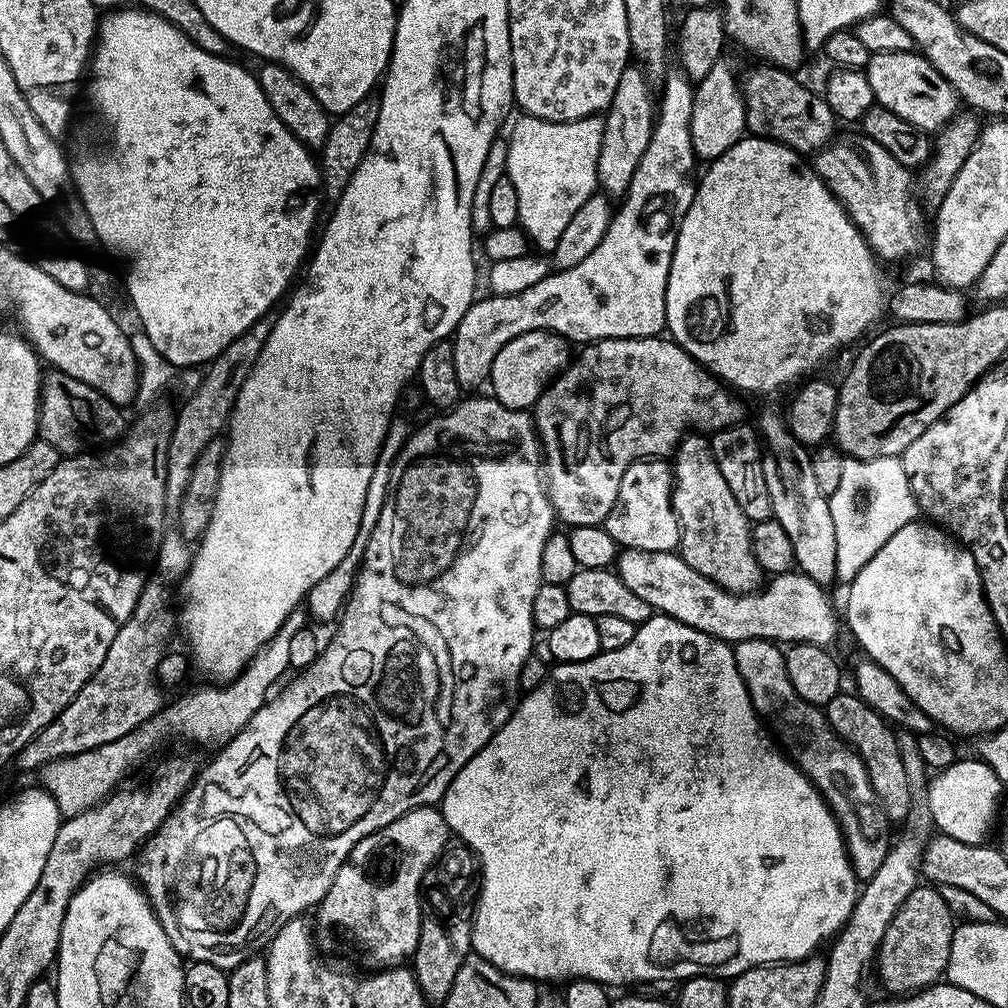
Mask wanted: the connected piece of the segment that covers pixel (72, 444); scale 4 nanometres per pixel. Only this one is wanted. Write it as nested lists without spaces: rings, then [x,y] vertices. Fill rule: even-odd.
[[[48,370],[40,382],[39,439],[50,442],[61,457],[79,456],[89,450],[111,445],[126,431],[126,420],[117,405],[112,404],[94,386],[70,378],[70,374]]]

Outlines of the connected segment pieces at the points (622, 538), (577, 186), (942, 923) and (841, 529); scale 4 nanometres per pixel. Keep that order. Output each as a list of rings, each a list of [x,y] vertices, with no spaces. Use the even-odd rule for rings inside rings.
[[[664,458],[635,460],[622,474],[622,486],[618,486],[616,504],[604,519],[602,527],[614,538],[621,549],[676,552],[680,546],[680,523],[672,509],[672,485],[674,472]]]
[[[525,114],[517,117],[511,121],[512,136],[507,137],[506,174],[514,182],[514,190],[518,190],[518,224],[541,253],[550,254],[570,218],[578,214],[578,206],[597,191],[604,118],[597,114],[574,122],[550,122]]]
[[[919,886],[902,903],[890,922],[878,951],[880,980],[885,993],[899,998],[931,988],[947,973],[954,917],[935,887]],[[928,887],[928,888],[925,888]]]
[[[887,456],[886,458],[874,458],[873,460],[845,459],[842,466],[842,479],[838,490],[828,497],[830,516],[834,518],[834,532],[836,534],[836,545],[839,546],[838,558],[836,559],[836,580],[841,585],[851,584],[858,570],[902,530],[902,526],[913,523],[917,519],[918,509],[916,499],[910,490],[910,482],[906,478],[903,459],[899,456]]]

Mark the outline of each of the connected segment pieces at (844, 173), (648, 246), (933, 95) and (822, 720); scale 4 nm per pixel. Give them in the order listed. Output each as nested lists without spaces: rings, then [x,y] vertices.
[[[863,134],[842,136],[815,153],[814,167],[844,205],[856,229],[881,261],[904,260],[918,255],[923,248],[925,251],[930,244],[930,224],[924,221],[924,208],[912,189],[913,173],[874,138]]]
[[[672,70],[665,75],[662,87],[664,93],[658,96],[658,111],[654,116],[650,146],[646,146],[646,154],[642,154],[642,162],[638,162],[638,170],[634,170],[634,178],[630,180],[627,192],[612,213],[606,238],[602,238],[602,242],[598,242],[598,246],[594,246],[591,254],[582,258],[578,266],[549,271],[542,282],[534,282],[534,286],[526,286],[526,290],[518,294],[488,294],[485,300],[473,300],[462,322],[458,322],[451,341],[454,368],[461,389],[468,390],[478,387],[482,382],[484,384],[489,379],[498,352],[514,338],[530,331],[556,333],[576,346],[610,338],[658,336],[665,331],[668,322],[666,282],[682,218],[686,218],[686,210],[690,210],[690,202],[694,202],[698,157],[690,138],[690,114],[694,110],[696,93],[694,82],[683,70]]]
[[[919,51],[871,53],[866,75],[879,107],[890,109],[926,133],[939,133],[957,115],[957,92],[948,79]]]
[[[741,640],[735,645],[736,661],[738,670],[748,687],[748,693],[752,699],[752,704],[761,717],[769,718],[773,716],[780,724],[785,724],[788,728],[796,728],[800,724],[800,760],[798,766],[808,775],[812,785],[819,790],[821,796],[836,815],[836,820],[840,824],[840,830],[844,833],[844,842],[848,846],[848,856],[852,860],[852,869],[856,872],[856,879],[860,882],[867,882],[874,878],[875,874],[882,867],[890,845],[888,838],[888,827],[890,821],[880,802],[876,798],[876,791],[872,789],[872,780],[868,776],[866,766],[862,758],[852,749],[852,745],[845,744],[836,732],[828,724],[828,717],[815,704],[807,704],[800,699],[800,695],[794,690],[790,678],[786,674],[786,662],[784,652],[779,643],[771,640]]]

